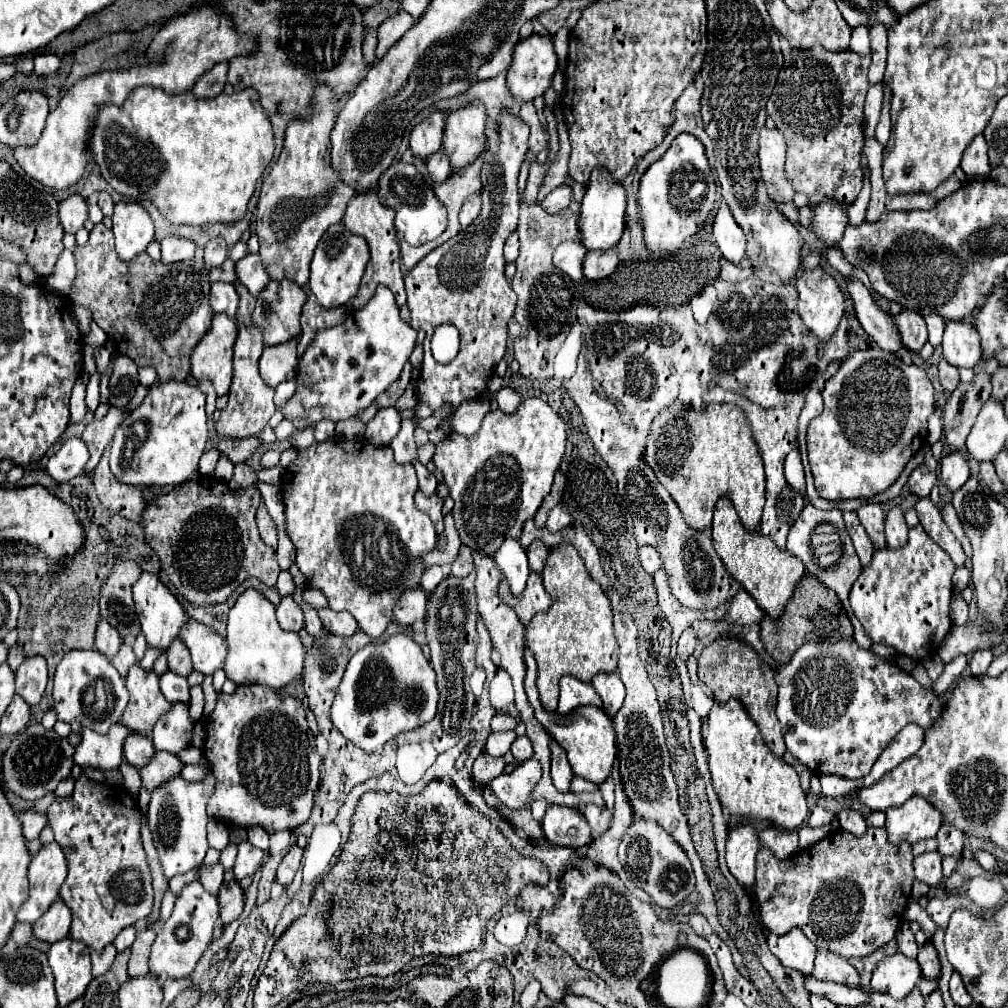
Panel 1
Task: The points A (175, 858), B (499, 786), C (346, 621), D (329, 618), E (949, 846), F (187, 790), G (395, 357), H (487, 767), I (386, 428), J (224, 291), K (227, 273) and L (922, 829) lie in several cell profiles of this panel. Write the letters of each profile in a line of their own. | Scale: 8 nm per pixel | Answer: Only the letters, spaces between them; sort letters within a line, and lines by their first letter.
A F
B
C D
E
G
H
I
J
K
L

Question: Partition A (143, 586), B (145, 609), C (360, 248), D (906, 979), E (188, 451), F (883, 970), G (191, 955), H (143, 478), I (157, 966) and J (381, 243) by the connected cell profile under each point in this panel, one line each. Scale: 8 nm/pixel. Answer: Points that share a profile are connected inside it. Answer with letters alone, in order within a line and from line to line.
A B
C
D F
E H
G I
J

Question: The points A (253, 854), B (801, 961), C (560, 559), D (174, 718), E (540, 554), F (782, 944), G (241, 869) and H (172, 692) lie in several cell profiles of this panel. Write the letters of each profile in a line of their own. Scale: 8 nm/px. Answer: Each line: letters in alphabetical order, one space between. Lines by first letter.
A G
B F
C
D
E
H

